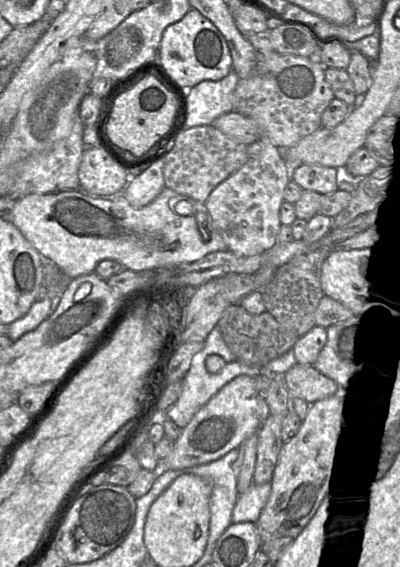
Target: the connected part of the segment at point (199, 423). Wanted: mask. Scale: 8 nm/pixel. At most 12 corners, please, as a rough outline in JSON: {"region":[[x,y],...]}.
{"region":[[254,377],[201,407],[158,472],[221,458],[258,432],[269,407]]}

